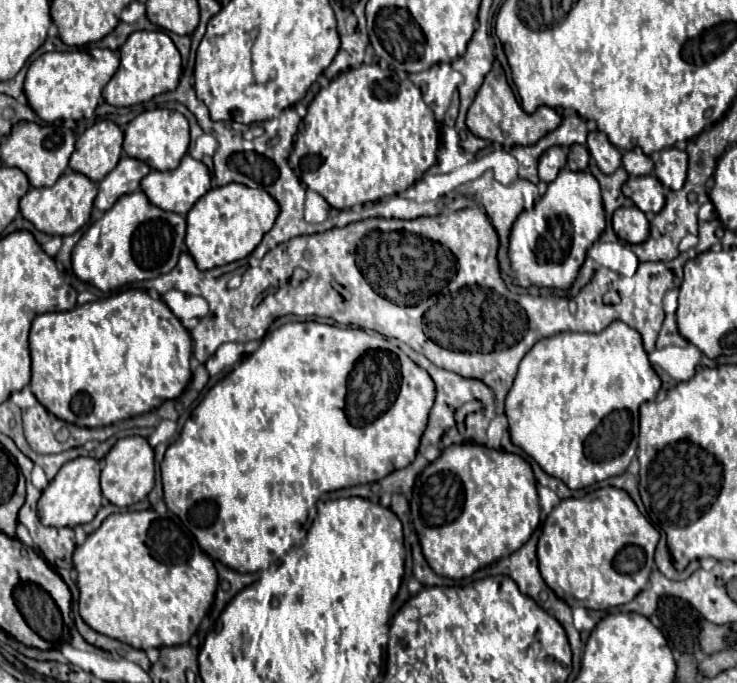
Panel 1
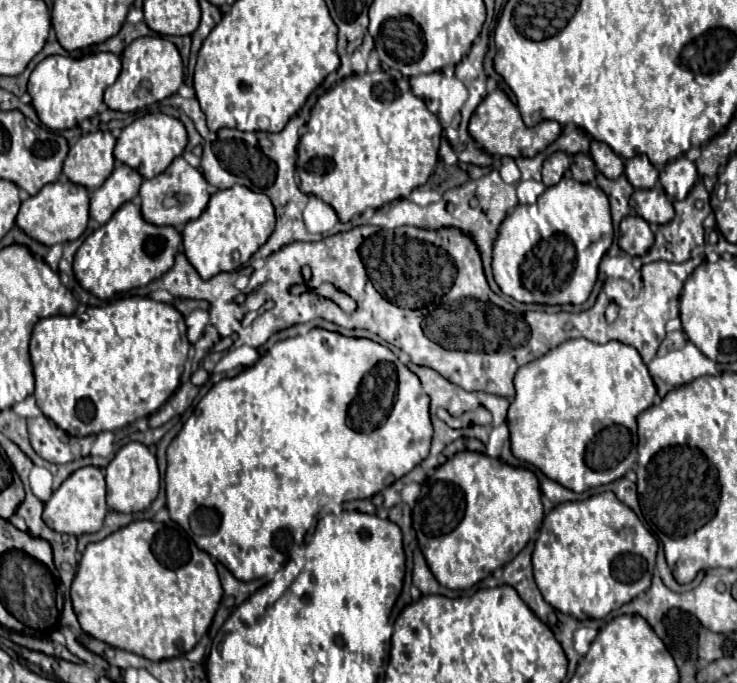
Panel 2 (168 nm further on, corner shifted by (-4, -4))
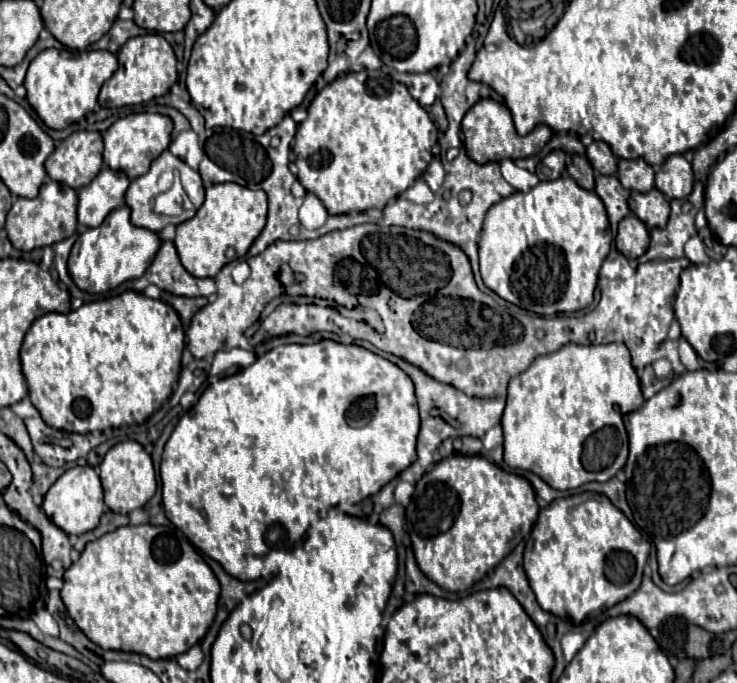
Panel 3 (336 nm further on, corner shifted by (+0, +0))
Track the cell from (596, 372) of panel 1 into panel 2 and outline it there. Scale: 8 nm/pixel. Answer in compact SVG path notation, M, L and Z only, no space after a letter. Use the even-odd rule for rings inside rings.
M570 339L562 345L558 345L556 349L548 351L546 355L522 365L518 371L516 371L516 377L514 377L514 387L516 387L516 397L514 401L510 403L510 409L508 409L508 427L510 427L510 443L512 443L512 453L526 461L526 463L532 463L536 465L544 475L548 475L550 479L556 479L560 485L576 491L576 493L584 493L592 487L600 487L600 485L606 485L606 483L612 483L620 477L624 477L624 473L628 469L634 467L636 463L636 445L638 445L638 435L636 435L636 417L648 409L652 403L654 403L654 397L656 397L656 385L648 373L648 367L646 363L642 361L640 353L632 347L632 345L626 345L626 343L620 343L620 341L608 341L608 343L594 343L594 341L588 341L588 339Z

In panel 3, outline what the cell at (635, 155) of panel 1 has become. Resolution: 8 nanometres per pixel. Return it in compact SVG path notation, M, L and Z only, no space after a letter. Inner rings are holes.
M620 159L616 177L624 189L630 191L650 191L654 187L654 169L642 159Z

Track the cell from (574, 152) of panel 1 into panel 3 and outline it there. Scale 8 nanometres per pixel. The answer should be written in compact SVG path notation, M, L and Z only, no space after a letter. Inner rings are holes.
M574 155L568 163L568 175L582 187L582 189L588 189L592 191L594 189L594 171L592 171L592 165L588 163L586 157L580 157L580 155Z

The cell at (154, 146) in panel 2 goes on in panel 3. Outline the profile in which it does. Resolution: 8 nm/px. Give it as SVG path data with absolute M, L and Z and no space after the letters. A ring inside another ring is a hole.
M134 113L128 117L122 117L110 125L110 129L104 133L104 163L110 169L124 171L130 179L144 175L152 161L168 149L170 143L170 131L172 131L172 119L158 115L158 113Z

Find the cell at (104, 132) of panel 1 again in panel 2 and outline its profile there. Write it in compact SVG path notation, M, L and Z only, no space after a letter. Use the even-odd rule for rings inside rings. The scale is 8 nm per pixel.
M110 131L82 135L64 161L64 175L88 191L100 187L114 169L116 137Z

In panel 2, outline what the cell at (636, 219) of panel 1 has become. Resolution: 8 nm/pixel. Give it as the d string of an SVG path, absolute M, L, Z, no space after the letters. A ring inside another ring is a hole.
M628 215L620 221L620 239L618 245L622 251L626 251L632 257L642 257L648 253L648 249L654 243L654 233L650 225L638 217L638 215Z

